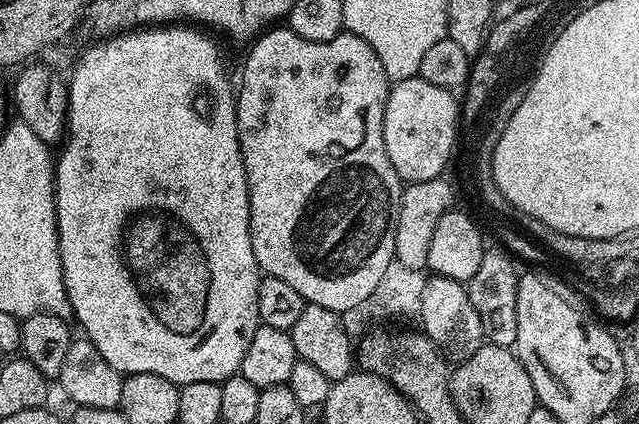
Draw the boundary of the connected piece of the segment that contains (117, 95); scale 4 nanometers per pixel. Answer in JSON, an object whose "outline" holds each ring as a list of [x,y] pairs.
{"outline":[[[172,23],[170,25],[156,25],[154,27],[136,27],[130,31],[116,33],[108,36],[100,45],[91,45],[79,57],[75,70],[71,73],[71,82],[66,82],[67,90],[67,136],[62,142],[55,161],[55,214],[57,215],[57,235],[59,236],[59,254],[61,255],[61,271],[67,298],[71,304],[71,312],[74,320],[79,320],[83,328],[82,336],[101,351],[105,363],[113,367],[117,372],[124,375],[140,373],[141,375],[161,375],[161,379],[169,379],[169,383],[180,387],[189,383],[205,383],[206,381],[218,381],[220,383],[228,377],[239,373],[241,363],[245,359],[245,351],[249,351],[249,342],[253,340],[253,331],[261,324],[259,320],[259,308],[257,307],[257,295],[259,294],[259,283],[261,270],[257,259],[253,255],[253,243],[251,242],[251,216],[249,215],[249,187],[245,175],[245,163],[239,146],[237,135],[237,115],[235,114],[235,103],[237,100],[237,89],[231,86],[231,77],[227,74],[227,65],[223,62],[223,53],[219,45],[211,37],[210,32],[196,27],[191,23]]]}

